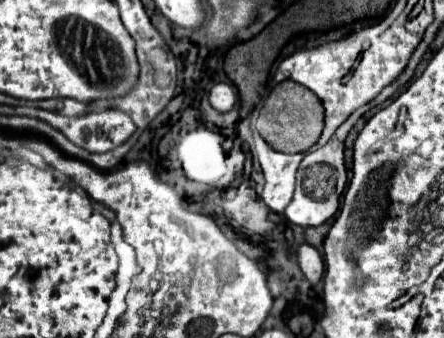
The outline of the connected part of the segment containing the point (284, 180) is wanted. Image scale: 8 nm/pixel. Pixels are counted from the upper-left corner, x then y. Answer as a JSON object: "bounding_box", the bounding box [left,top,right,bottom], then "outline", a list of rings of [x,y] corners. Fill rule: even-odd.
{"bounding_box":[253,130,299,214],"outline":[[[253,130],[255,150],[259,156],[261,170],[265,174],[265,188],[263,188],[263,202],[277,214],[281,214],[287,204],[293,200],[296,172],[299,165],[289,167],[289,155],[285,152],[273,150],[255,130]]]}

